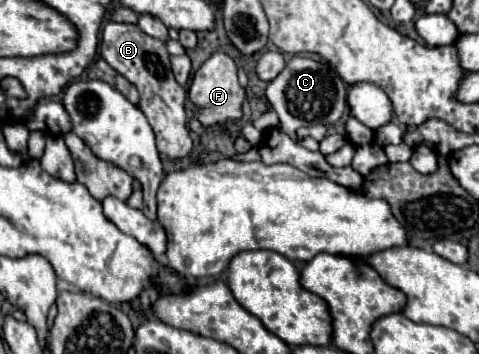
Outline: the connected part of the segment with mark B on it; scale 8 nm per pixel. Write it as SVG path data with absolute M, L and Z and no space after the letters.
M107 22L101 36L101 56L109 66L113 66L119 74L123 74L137 90L139 90L139 108L147 116L155 136L157 136L157 150L169 158L183 158L191 152L191 138L187 130L187 116L185 116L185 90L177 84L171 66L169 54L161 40L147 36L139 30L137 24L119 24Z

